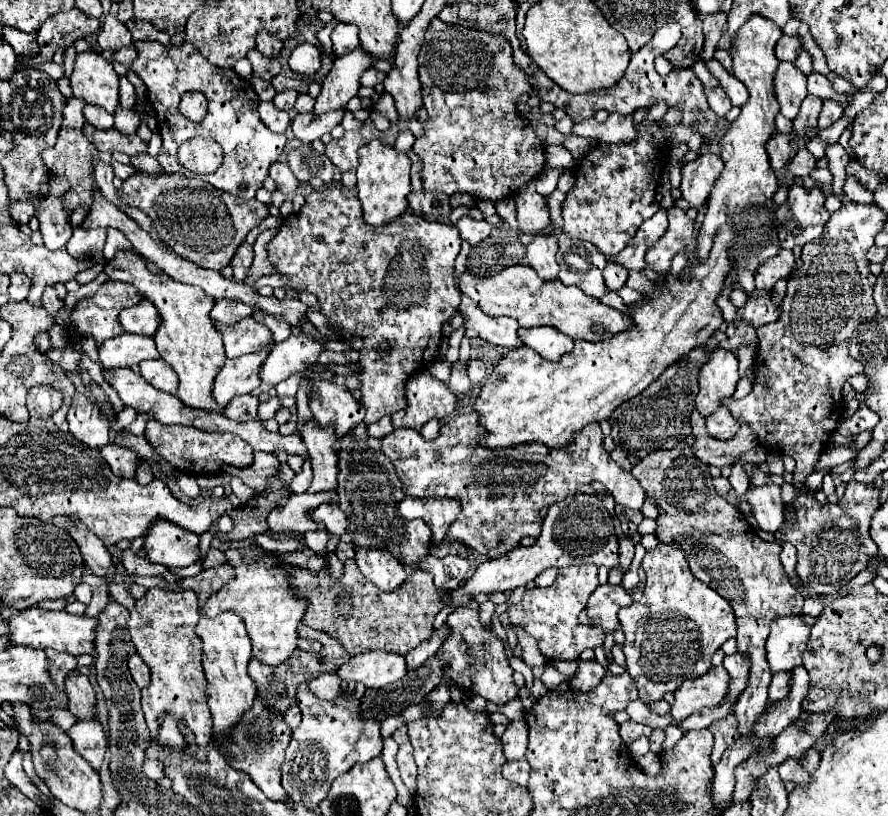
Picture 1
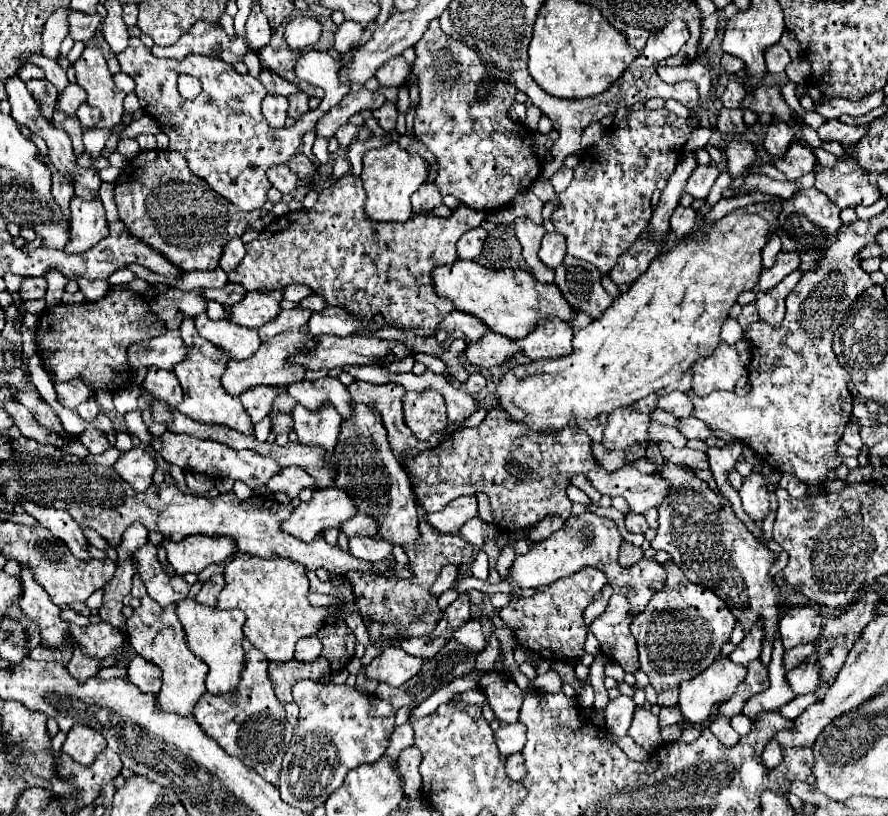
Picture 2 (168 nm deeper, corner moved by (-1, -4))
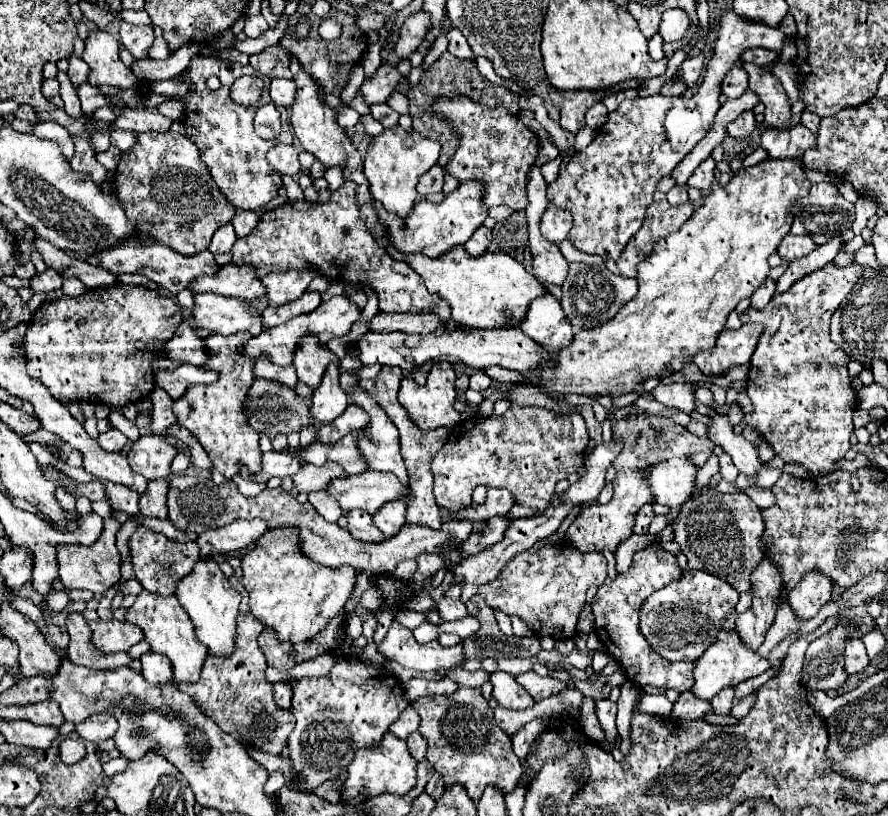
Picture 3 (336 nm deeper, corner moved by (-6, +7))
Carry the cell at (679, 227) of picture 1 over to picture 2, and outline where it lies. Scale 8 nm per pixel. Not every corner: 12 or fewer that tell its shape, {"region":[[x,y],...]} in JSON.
{"region":[[678,205],[670,217],[674,239],[686,239],[696,227],[696,211]]}

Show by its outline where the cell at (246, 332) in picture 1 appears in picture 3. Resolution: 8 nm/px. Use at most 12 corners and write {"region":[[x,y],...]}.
{"region":[[193,294],[197,328],[261,334],[261,316],[245,300]]}

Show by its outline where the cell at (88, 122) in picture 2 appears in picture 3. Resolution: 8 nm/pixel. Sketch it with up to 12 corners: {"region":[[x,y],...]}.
{"region":[[77,86],[77,96],[85,114],[93,114],[105,102],[97,86]]}

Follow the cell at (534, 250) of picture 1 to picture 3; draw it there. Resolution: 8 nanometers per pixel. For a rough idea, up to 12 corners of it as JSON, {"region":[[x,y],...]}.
{"region":[[549,202],[541,232],[559,244],[573,224],[571,212]]}

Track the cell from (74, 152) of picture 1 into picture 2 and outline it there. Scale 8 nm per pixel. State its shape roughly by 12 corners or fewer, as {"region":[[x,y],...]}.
{"region":[[68,85],[58,97],[58,111],[66,117],[86,103],[82,87]]}

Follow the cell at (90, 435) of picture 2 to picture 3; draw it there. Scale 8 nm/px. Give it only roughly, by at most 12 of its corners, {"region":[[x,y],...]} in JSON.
{"region":[[111,428],[99,434],[99,446],[105,452],[121,452],[127,438]]}

